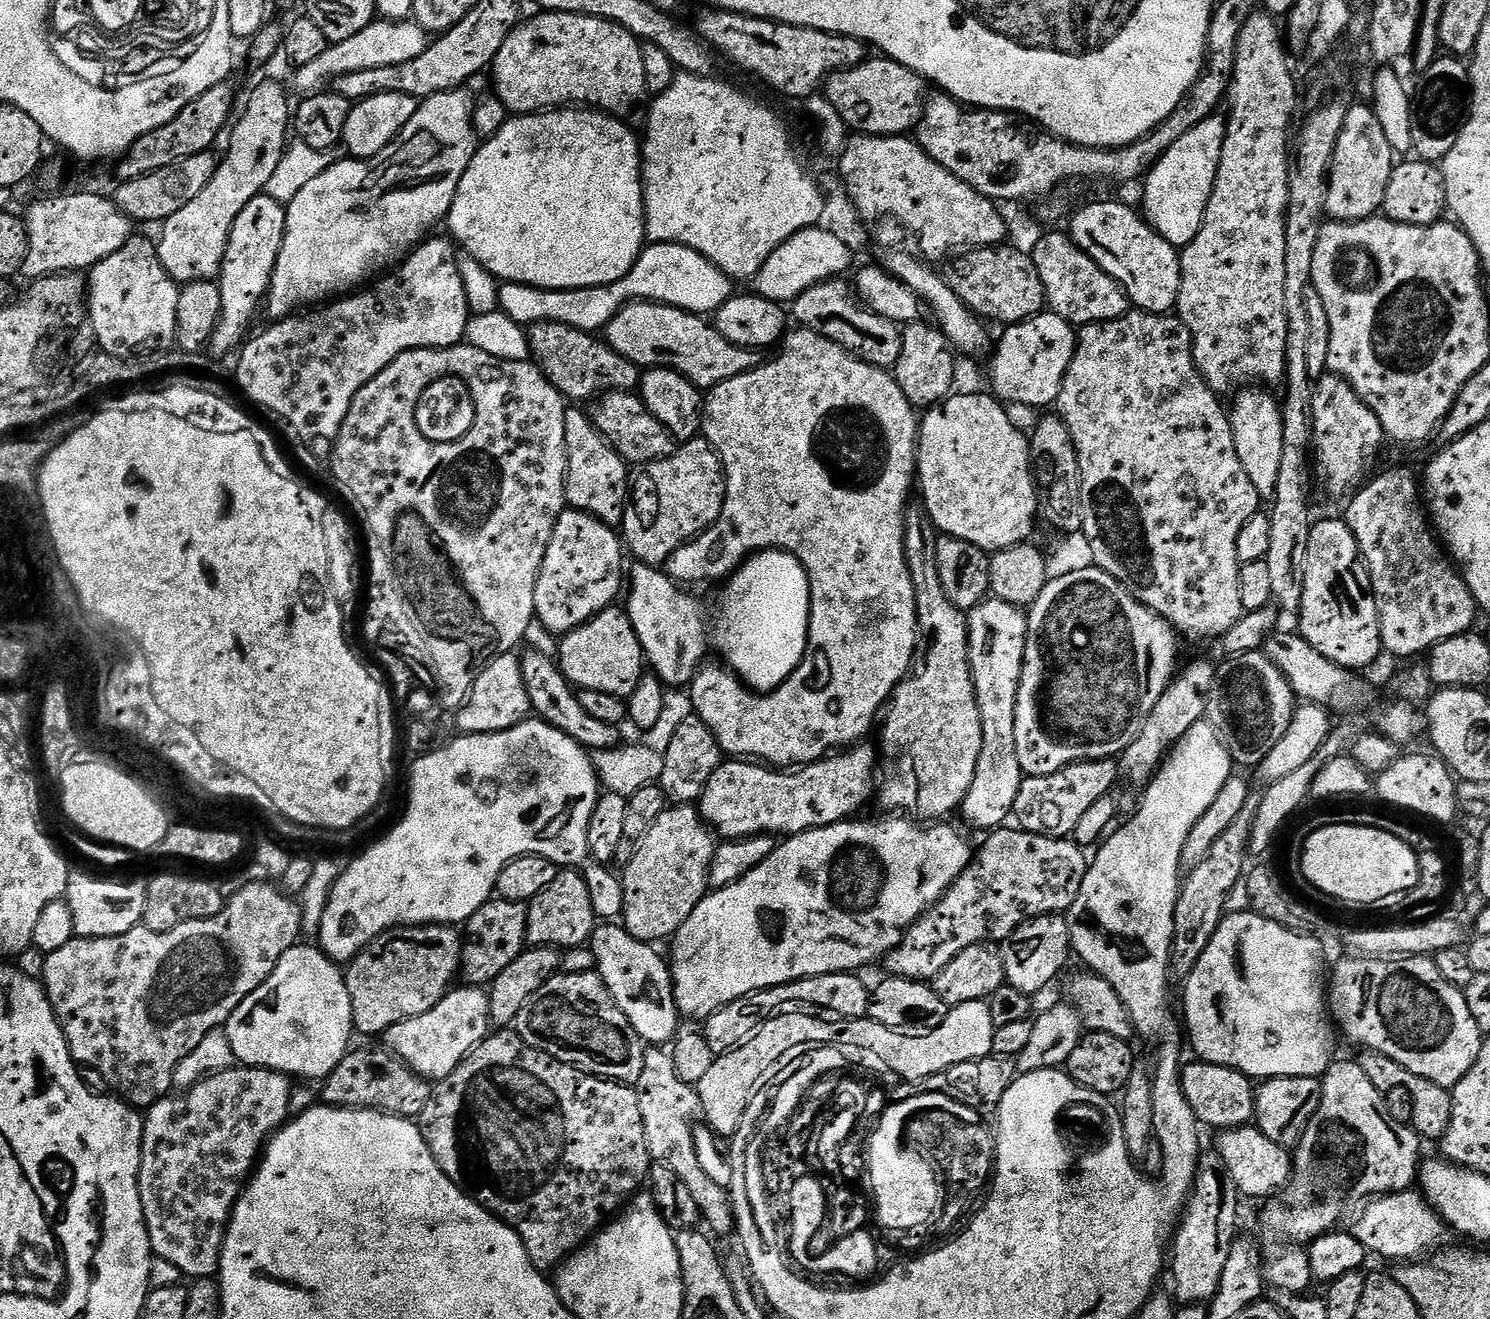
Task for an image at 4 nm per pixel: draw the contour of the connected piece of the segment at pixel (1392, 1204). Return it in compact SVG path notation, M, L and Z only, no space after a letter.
M1419 1191L1389 1192L1387 1196L1367 1201L1360 1210L1360 1217L1350 1231L1362 1242L1365 1253L1372 1255L1373 1252L1384 1260L1395 1262L1416 1262L1441 1247L1440 1239L1446 1233L1446 1225Z

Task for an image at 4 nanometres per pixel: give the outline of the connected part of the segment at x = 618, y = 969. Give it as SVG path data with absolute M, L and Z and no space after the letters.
M604 922L593 932L590 947L596 959L596 971L626 1014L630 1026L652 1046L664 1046L677 1035L682 1017L672 989L670 964L655 951L653 945L636 940L616 922Z

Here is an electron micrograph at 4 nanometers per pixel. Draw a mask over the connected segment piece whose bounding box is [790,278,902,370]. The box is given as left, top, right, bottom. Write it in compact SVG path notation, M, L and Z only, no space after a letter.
M837 278L822 282L818 286L810 286L810 290L806 290L790 305L794 320L796 315L795 323L801 328L808 328L811 332L830 338L859 360L865 360L867 364L874 364L885 370L895 369L902 354L901 325L865 308L856 299L849 281L848 284L846 281L847 279Z

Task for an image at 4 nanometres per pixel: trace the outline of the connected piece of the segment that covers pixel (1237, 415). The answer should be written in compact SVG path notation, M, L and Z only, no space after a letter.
M1248 386L1237 391L1232 408L1230 404L1230 419L1234 434L1234 450L1238 450L1238 462L1242 462L1242 470L1246 470L1250 482L1254 482L1254 490L1258 490L1261 501L1268 502L1276 493L1278 469L1282 467L1284 414L1281 401L1277 397L1275 400L1270 393L1263 390L1268 391L1260 386Z

